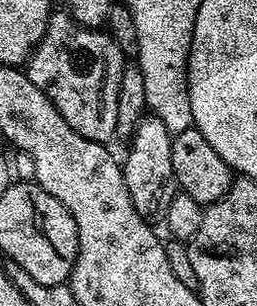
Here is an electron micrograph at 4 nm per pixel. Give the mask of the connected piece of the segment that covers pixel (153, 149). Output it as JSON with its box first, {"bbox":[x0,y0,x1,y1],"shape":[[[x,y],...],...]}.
{"bbox":[123,116,179,220],"shape":[[[145,116],[138,123],[131,138],[128,139],[129,151],[123,157],[125,183],[127,192],[131,196],[131,204],[146,218],[146,220],[160,219],[171,208],[171,200],[179,193],[175,180],[175,168],[171,168],[171,144],[173,135],[167,128],[163,128],[163,120],[152,116]]]}

